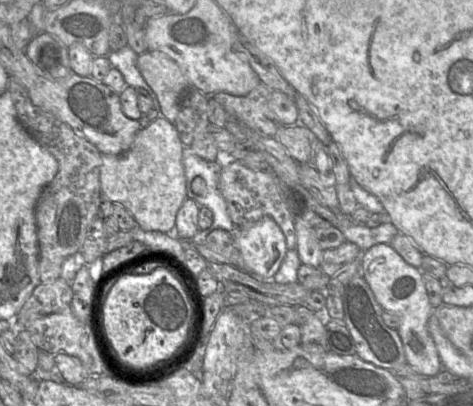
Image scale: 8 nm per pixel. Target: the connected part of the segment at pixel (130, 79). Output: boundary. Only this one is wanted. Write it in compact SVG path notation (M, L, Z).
M129 45L117 51L110 52L107 58L109 59L112 67L118 69L122 73L126 86L140 87L145 89L153 101L154 109L161 110L160 103L155 92L145 81L138 69L138 54L132 50Z

